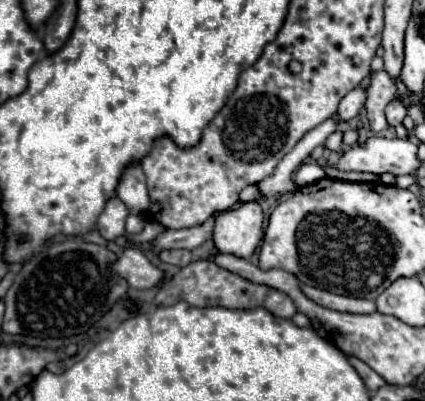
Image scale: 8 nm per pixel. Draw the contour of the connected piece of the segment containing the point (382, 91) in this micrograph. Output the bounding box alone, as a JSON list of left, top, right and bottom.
[365,70,395,132]

